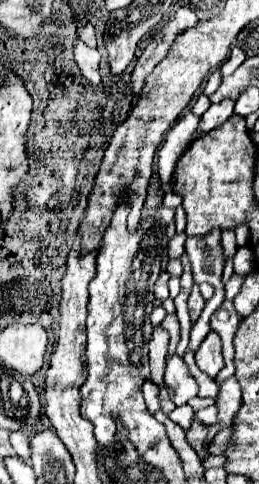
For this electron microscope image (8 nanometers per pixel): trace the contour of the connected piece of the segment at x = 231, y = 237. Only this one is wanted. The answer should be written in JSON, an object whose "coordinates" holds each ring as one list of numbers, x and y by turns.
{"coordinates":[[223,230,223,250,225,250,225,258,235,256,237,244,235,244,235,232,233,230]]}

